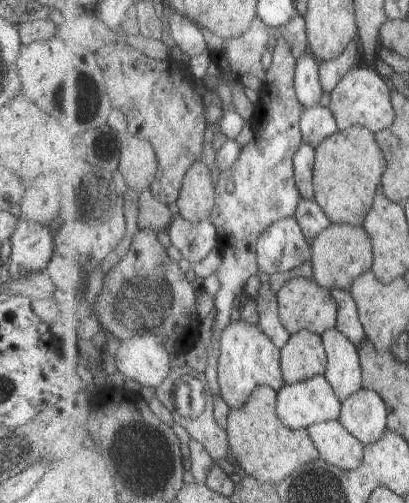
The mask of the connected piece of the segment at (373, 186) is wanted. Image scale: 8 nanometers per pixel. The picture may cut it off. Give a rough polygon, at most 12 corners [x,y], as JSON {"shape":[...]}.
{"shape":[[341,130],[318,148],[316,200],[365,226],[388,167],[378,132]]}

